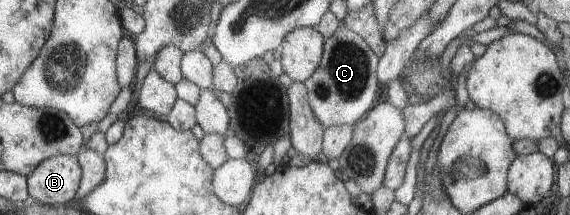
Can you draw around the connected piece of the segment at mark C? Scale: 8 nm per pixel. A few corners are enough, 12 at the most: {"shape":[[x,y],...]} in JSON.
{"shape":[[337,27],[305,85],[323,128],[353,125],[379,94],[379,57]]}

